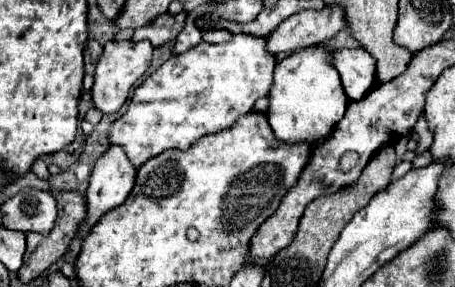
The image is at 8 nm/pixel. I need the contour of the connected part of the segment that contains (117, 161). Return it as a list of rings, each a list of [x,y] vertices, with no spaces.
[[[109,147],[109,149],[99,157],[99,161],[95,163],[95,169],[93,169],[93,173],[91,173],[89,189],[87,189],[87,195],[85,195],[85,199],[87,199],[87,217],[79,223],[77,235],[71,239],[69,251],[61,257],[63,261],[73,263],[73,261],[77,259],[79,251],[81,251],[81,241],[85,239],[85,235],[89,235],[89,231],[93,229],[93,225],[95,225],[107,211],[119,207],[119,205],[127,199],[127,195],[131,193],[131,189],[133,189],[133,185],[135,185],[135,173],[137,173],[137,169],[129,163],[129,159],[123,155],[123,149],[119,149],[119,147]]]

